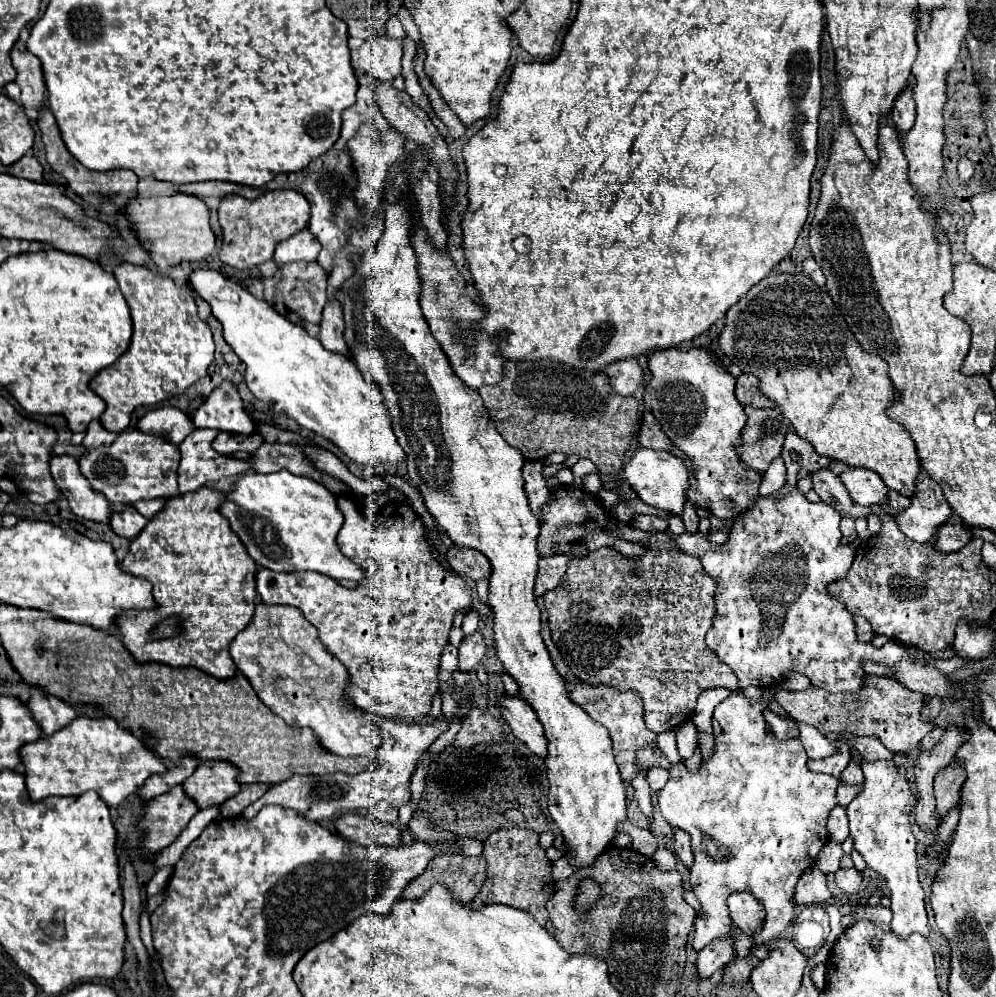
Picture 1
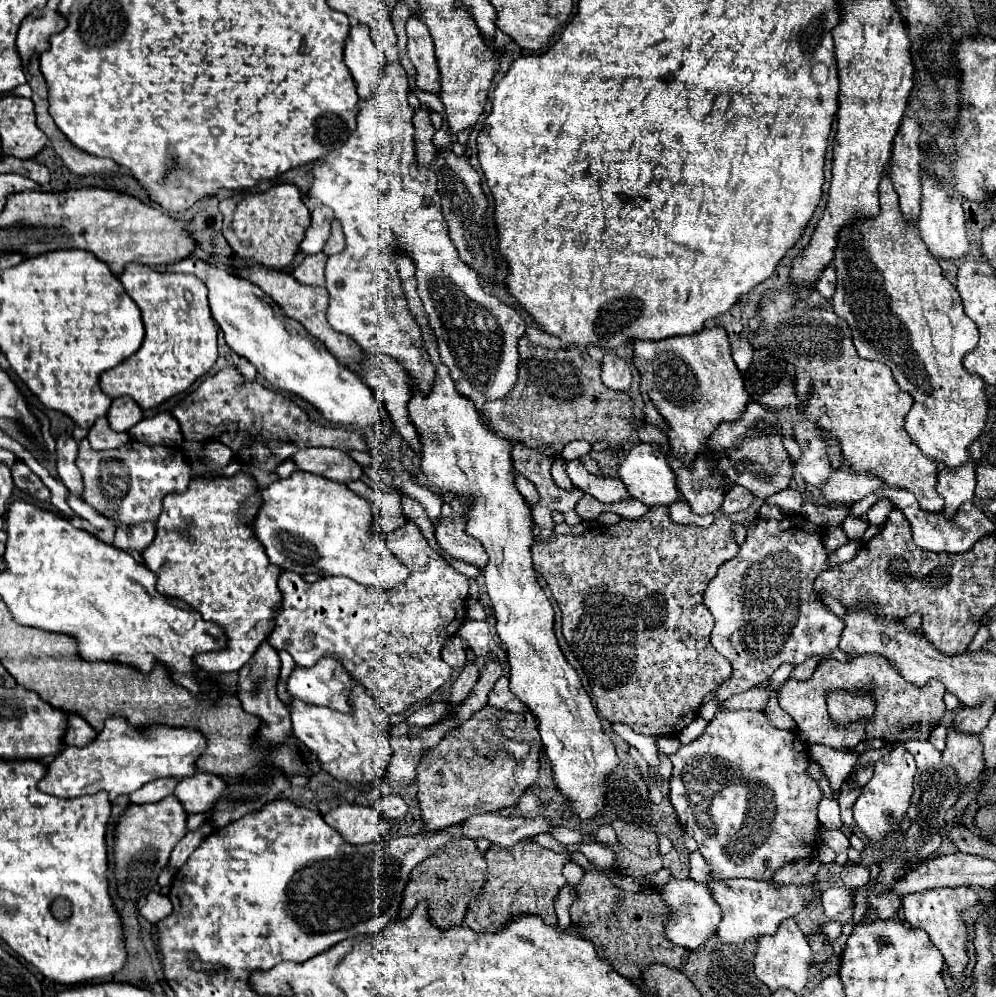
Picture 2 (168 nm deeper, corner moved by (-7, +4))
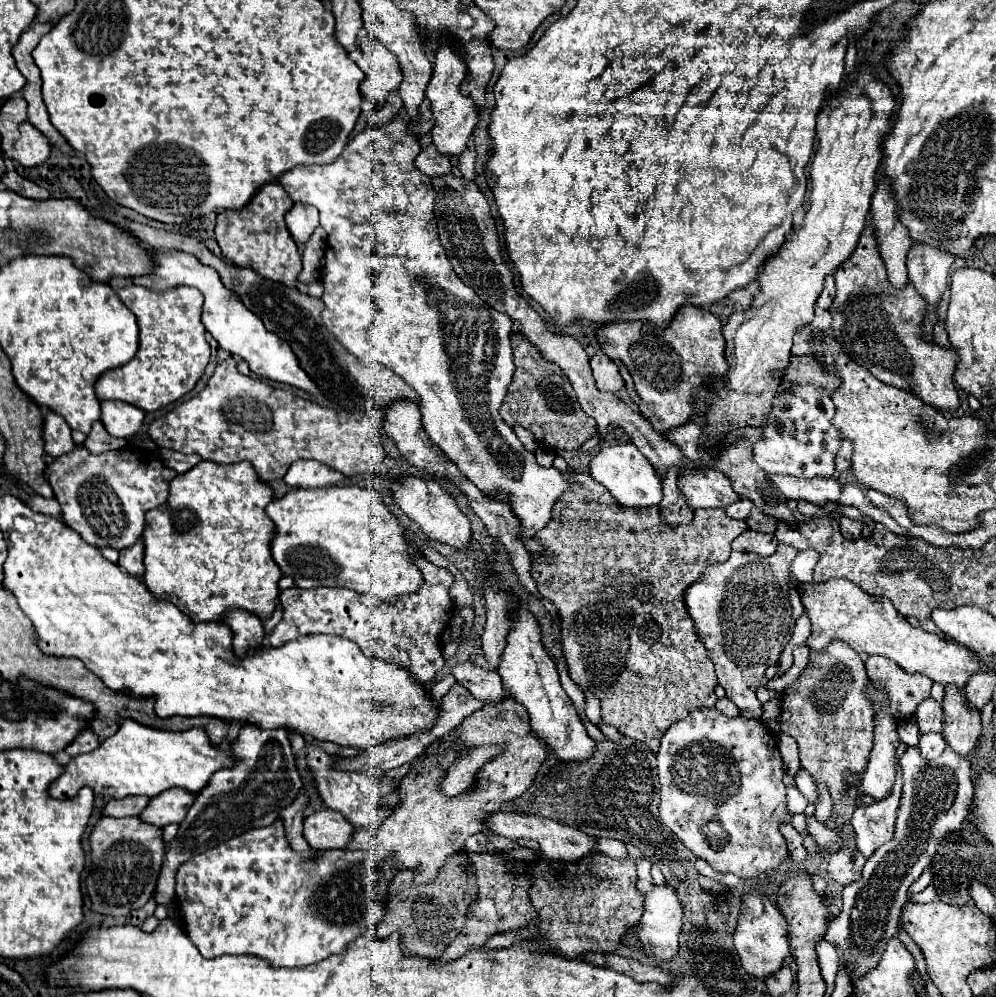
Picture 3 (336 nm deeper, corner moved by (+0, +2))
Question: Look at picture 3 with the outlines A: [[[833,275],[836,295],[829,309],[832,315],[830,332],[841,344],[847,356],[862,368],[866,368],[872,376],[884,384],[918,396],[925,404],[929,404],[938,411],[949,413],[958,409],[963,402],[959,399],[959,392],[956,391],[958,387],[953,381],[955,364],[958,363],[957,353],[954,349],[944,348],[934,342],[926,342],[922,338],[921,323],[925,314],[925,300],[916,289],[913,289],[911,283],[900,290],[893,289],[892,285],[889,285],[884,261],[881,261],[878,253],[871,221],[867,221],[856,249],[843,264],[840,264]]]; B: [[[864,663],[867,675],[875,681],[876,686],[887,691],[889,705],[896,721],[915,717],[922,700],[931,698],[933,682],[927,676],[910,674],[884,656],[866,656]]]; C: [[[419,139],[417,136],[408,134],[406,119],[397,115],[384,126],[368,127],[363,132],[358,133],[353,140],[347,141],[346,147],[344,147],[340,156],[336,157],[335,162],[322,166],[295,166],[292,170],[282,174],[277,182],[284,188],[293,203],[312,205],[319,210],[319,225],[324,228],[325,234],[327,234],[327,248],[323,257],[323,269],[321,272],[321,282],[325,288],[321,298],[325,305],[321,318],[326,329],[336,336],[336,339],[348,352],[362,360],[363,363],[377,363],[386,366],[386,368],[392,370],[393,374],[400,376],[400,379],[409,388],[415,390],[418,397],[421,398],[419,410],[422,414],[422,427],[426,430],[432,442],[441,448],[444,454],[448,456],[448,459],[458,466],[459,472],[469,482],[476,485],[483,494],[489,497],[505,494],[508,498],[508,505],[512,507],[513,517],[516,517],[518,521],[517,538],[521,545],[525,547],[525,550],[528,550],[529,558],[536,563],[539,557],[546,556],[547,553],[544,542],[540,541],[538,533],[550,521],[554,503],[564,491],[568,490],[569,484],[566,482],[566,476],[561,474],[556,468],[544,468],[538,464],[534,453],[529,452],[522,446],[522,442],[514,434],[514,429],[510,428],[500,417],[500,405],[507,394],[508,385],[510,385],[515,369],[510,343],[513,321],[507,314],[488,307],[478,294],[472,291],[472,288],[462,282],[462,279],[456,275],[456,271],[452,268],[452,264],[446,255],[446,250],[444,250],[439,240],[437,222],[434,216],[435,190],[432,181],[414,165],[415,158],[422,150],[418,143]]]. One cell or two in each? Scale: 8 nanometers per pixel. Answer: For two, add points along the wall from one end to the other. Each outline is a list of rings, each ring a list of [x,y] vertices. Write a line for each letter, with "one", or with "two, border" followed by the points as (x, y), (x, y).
A: one
B: one
C: one

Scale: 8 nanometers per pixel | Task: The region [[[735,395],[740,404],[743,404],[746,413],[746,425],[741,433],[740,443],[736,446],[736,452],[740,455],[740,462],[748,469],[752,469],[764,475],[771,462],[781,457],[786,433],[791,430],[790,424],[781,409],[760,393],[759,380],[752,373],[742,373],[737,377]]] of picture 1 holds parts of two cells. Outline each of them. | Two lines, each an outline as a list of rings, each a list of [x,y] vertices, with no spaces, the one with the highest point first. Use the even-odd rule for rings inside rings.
[[[742,373],[737,377],[735,395],[743,406],[753,406],[757,409],[771,409],[776,407],[774,400],[770,400],[760,393],[759,380],[752,373]]]
[[[747,405],[743,409],[747,419],[736,452],[746,468],[764,475],[771,462],[781,457],[790,424],[777,406],[757,409]]]

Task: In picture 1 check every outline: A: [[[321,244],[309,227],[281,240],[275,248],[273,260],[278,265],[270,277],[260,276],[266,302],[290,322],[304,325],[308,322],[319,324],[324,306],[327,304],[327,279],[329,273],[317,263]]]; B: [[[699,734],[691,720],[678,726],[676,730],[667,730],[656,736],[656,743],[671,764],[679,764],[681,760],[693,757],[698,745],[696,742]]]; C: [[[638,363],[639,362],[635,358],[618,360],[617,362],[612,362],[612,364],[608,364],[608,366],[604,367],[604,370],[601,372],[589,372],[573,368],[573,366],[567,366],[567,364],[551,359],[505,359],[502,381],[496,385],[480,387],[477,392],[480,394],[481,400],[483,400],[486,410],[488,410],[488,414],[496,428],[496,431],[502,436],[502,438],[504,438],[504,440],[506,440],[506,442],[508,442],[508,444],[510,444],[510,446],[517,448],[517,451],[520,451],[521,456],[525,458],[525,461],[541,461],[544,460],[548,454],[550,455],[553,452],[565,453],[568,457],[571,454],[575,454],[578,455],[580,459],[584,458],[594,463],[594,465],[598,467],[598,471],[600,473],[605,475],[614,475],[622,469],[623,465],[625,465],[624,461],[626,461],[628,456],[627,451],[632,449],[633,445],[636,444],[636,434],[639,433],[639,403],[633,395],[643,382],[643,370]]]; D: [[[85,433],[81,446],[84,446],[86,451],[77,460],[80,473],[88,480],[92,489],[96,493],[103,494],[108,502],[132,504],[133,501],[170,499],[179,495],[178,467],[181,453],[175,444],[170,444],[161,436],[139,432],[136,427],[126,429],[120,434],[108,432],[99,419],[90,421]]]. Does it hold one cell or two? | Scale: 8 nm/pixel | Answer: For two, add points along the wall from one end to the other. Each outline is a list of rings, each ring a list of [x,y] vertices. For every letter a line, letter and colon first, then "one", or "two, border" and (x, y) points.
A: two, border (316, 260), (295, 260), (278, 267)
B: two, border (673, 730), (675, 746), (682, 759)
C: two, border (603, 370), (615, 391), (621, 395), (633, 395)
D: two, border (118, 433), (110, 444), (86, 449)

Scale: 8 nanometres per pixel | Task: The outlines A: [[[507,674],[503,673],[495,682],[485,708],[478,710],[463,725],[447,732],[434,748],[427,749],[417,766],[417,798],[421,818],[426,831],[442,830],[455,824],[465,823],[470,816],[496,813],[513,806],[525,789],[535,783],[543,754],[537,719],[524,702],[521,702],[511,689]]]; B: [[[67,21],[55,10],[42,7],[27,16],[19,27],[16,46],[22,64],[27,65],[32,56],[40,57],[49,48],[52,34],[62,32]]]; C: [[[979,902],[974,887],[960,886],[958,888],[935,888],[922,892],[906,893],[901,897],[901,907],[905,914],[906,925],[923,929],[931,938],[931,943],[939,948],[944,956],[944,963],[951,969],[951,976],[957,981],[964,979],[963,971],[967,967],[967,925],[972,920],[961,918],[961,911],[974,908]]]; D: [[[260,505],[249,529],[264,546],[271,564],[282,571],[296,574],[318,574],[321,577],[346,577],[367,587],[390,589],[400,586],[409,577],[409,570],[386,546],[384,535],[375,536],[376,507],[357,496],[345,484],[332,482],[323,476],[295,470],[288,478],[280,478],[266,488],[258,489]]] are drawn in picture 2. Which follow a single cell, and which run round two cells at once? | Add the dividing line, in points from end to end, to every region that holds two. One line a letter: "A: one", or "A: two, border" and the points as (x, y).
A: two, border (488, 704), (506, 711), (529, 711)
B: one
C: one
D: one

